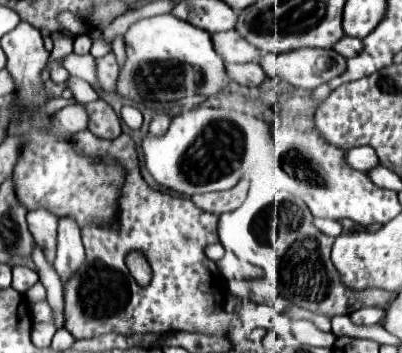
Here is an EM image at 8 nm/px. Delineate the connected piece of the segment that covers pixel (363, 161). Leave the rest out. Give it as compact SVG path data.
M359 146L359 148L351 148L347 152L347 164L351 164L355 170L369 172L371 168L375 168L379 164L379 158L371 146Z

